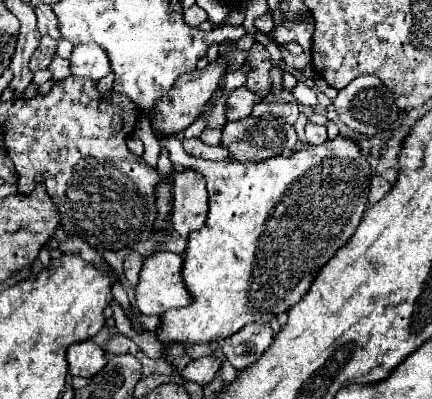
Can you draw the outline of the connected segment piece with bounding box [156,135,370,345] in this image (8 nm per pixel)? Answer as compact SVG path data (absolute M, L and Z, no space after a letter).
M338 135L324 145L308 147L290 157L270 157L260 163L216 163L188 155L178 137L164 137L160 145L170 151L176 165L192 167L206 177L210 213L200 231L192 231L184 251L182 279L192 297L190 305L160 315L156 337L162 345L202 345L226 339L248 323L270 323L278 313L296 305L314 283L318 271L342 249L354 235L366 211L370 191L370 165L360 163L362 153L356 143Z

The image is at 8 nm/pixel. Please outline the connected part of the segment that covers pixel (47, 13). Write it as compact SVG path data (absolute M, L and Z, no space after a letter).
M38 5L36 7L36 17L38 17L38 31L40 33L46 33L56 41L62 39L60 29L58 29L58 17L54 15L50 5Z

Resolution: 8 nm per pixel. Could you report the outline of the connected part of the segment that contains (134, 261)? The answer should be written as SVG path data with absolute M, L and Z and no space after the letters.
M130 253L124 261L124 277L126 281L134 287L138 285L138 273L140 273L140 267L142 267L142 255L138 253Z

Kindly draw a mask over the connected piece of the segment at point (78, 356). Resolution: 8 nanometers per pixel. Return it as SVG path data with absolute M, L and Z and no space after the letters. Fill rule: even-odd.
M92 339L70 345L66 359L68 359L68 371L72 375L80 375L80 377L96 375L106 363L102 347L96 345Z

